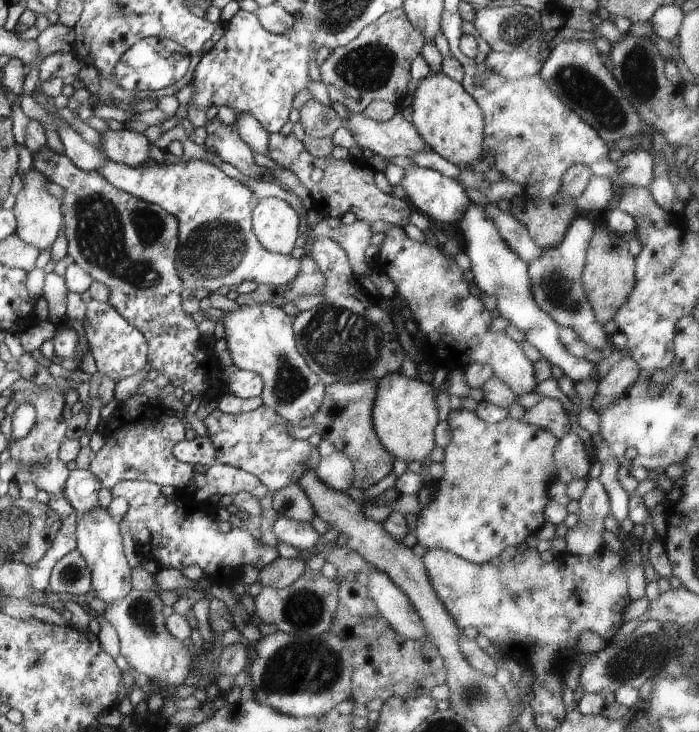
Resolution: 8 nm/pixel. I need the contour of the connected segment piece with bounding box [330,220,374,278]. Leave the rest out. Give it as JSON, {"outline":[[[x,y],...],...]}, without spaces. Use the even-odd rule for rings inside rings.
{"outline":[[[354,221],[352,224],[332,229],[332,239],[344,249],[344,252],[351,258],[352,269],[362,278],[369,277],[374,269],[369,267],[364,255],[364,251],[370,245],[370,237],[373,235],[367,221]]]}

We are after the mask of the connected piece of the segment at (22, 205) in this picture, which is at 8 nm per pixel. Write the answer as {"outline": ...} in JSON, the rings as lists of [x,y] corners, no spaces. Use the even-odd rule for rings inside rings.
{"outline":[[[31,169],[21,176],[23,182],[22,190],[17,194],[15,204],[13,204],[14,214],[18,219],[18,226],[15,233],[29,245],[35,246],[40,250],[50,250],[60,222],[62,222],[62,212],[60,212],[60,201],[56,200],[48,190],[46,190],[46,177],[39,170]]]}

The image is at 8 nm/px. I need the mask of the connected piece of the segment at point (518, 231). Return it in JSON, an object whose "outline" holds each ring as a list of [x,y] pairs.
{"outline":[[[496,204],[484,206],[489,217],[495,222],[499,233],[508,242],[509,246],[526,264],[530,264],[537,259],[546,249],[538,246],[530,238],[528,230],[523,224],[520,224],[516,217],[508,211],[500,210]]]}

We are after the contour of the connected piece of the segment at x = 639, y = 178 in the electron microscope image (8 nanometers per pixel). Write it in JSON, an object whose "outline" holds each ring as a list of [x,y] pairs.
{"outline":[[[636,149],[624,153],[617,166],[620,167],[621,185],[649,187],[654,181],[655,157],[650,151]]]}

